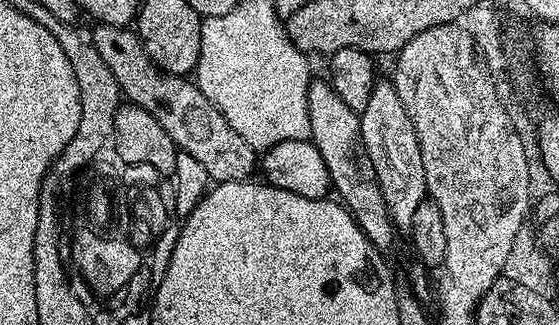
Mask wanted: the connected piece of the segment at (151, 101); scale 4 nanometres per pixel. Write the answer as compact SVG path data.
M97 22L92 26L94 27L93 36L91 35L92 46L99 54L99 58L107 62L107 70L111 70L113 82L121 88L122 97L128 103L137 104L143 110L147 110L147 114L151 114L151 118L155 118L155 122L159 122L159 126L163 126L163 130L171 134L178 149L200 157L201 124L220 121L221 111L209 103L209 99L197 89L192 79L164 72L147 54L136 31L119 24Z

